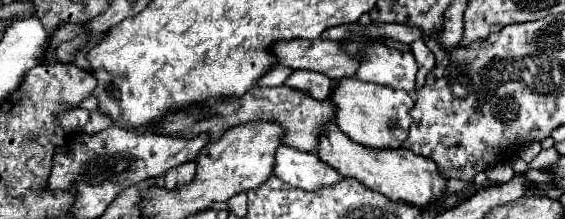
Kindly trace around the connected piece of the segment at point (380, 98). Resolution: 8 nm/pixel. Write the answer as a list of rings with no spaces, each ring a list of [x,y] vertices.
[[[344,77],[336,83],[330,99],[336,103],[336,125],[356,143],[372,149],[396,149],[400,147],[410,129],[410,111],[414,99],[406,91],[394,91],[376,83],[364,83]]]

